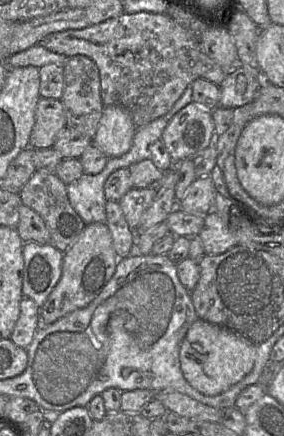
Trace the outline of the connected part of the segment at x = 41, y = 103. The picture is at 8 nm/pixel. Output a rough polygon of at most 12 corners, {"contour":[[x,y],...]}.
{"contour":[[40,97],[29,147],[53,148],[64,128],[61,101]]}

